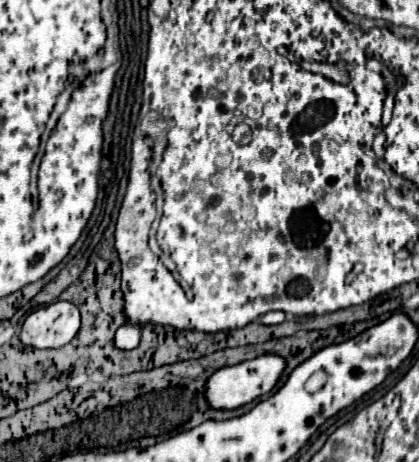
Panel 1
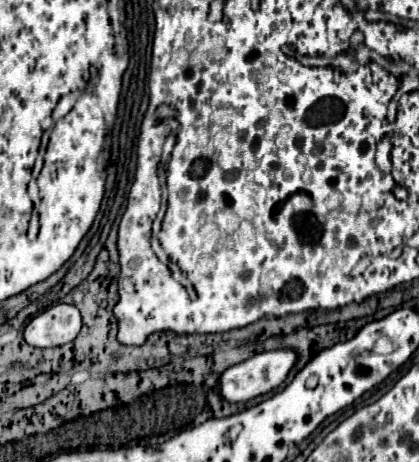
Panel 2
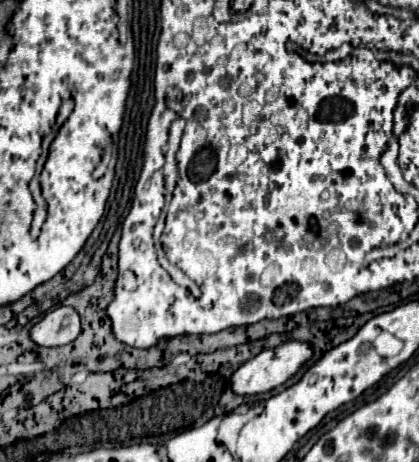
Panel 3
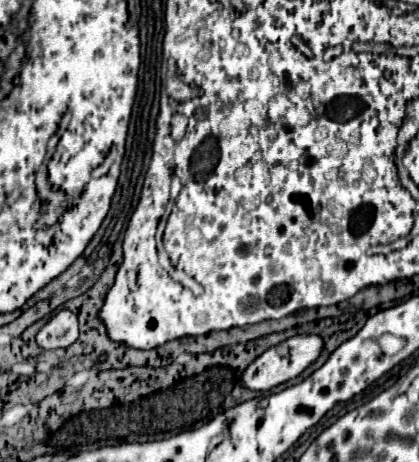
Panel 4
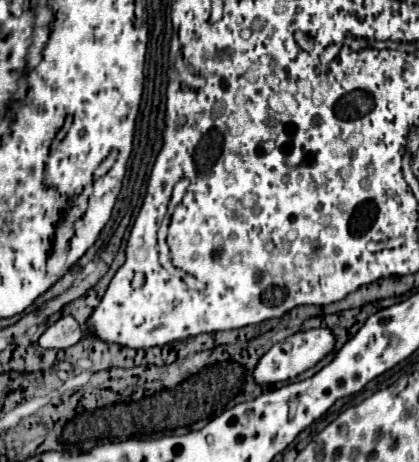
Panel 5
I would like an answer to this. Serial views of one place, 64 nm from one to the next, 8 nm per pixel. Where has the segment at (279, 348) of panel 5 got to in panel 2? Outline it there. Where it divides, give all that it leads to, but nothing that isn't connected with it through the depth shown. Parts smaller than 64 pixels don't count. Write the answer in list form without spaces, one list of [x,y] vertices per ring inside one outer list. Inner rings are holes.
[[[272,350],[272,352],[260,352],[236,366],[230,366],[226,368],[222,374],[220,374],[220,396],[228,402],[246,402],[246,400],[252,400],[256,396],[262,396],[262,394],[268,394],[270,390],[278,388],[288,372],[292,370],[296,362],[296,354],[294,350]]]

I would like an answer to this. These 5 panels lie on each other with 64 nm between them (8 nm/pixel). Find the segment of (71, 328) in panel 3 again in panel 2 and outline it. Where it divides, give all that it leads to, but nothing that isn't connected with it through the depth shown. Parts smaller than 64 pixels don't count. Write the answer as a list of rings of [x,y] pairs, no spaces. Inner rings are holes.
[[[57,303],[26,324],[24,340],[36,348],[54,348],[74,340],[81,327],[79,310],[73,305]]]

